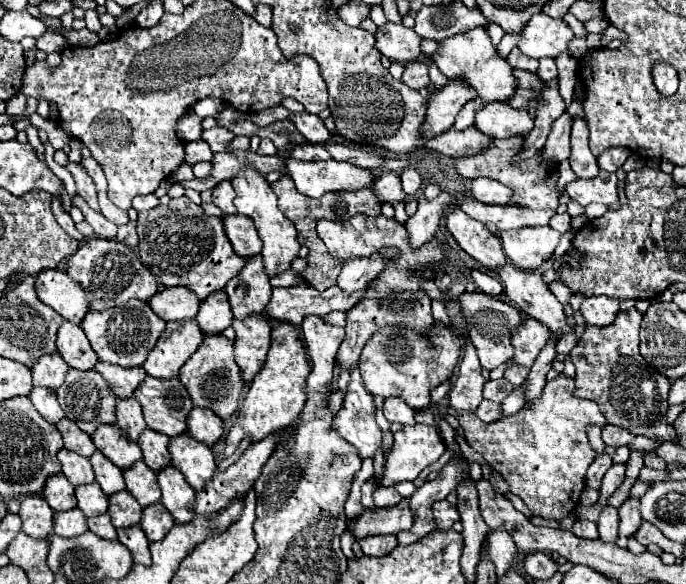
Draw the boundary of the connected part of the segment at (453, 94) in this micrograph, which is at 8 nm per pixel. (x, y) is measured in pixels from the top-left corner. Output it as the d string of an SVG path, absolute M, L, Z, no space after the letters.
M449 81L443 89L431 93L427 99L425 121L421 125L421 137L429 141L431 137L439 137L439 133L445 133L447 129L451 129L459 109L469 99L475 99L475 97L477 93L473 87L467 87L457 81Z

